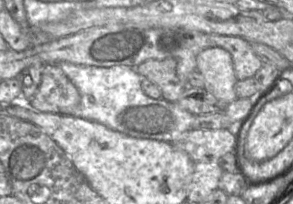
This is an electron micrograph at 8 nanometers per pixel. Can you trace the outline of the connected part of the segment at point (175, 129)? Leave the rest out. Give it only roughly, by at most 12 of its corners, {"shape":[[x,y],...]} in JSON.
{"shape":[[61,62],[73,116],[172,143],[195,115],[147,96],[128,66]]}

